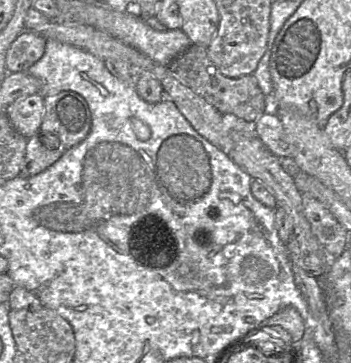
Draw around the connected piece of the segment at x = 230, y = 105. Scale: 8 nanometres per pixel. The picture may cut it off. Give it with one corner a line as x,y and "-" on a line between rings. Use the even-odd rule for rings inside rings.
192,44
169,65
179,81
204,98
222,114
233,114
247,122
254,122
264,112
276,113
278,106
273,96
265,96
254,75
229,78
223,75
208,56
208,47

